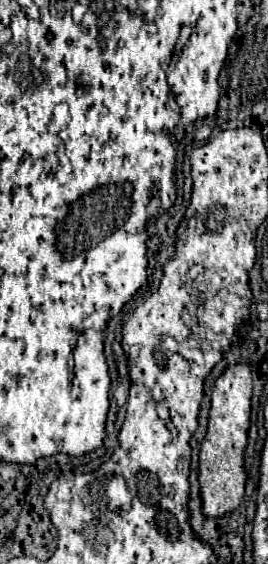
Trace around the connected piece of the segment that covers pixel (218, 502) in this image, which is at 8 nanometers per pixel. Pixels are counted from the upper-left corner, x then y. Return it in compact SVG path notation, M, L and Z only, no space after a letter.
M245 364L229 366L221 378L217 378L211 394L211 414L207 436L199 452L199 482L205 516L219 518L233 512L245 494L245 448L251 418L251 368Z

